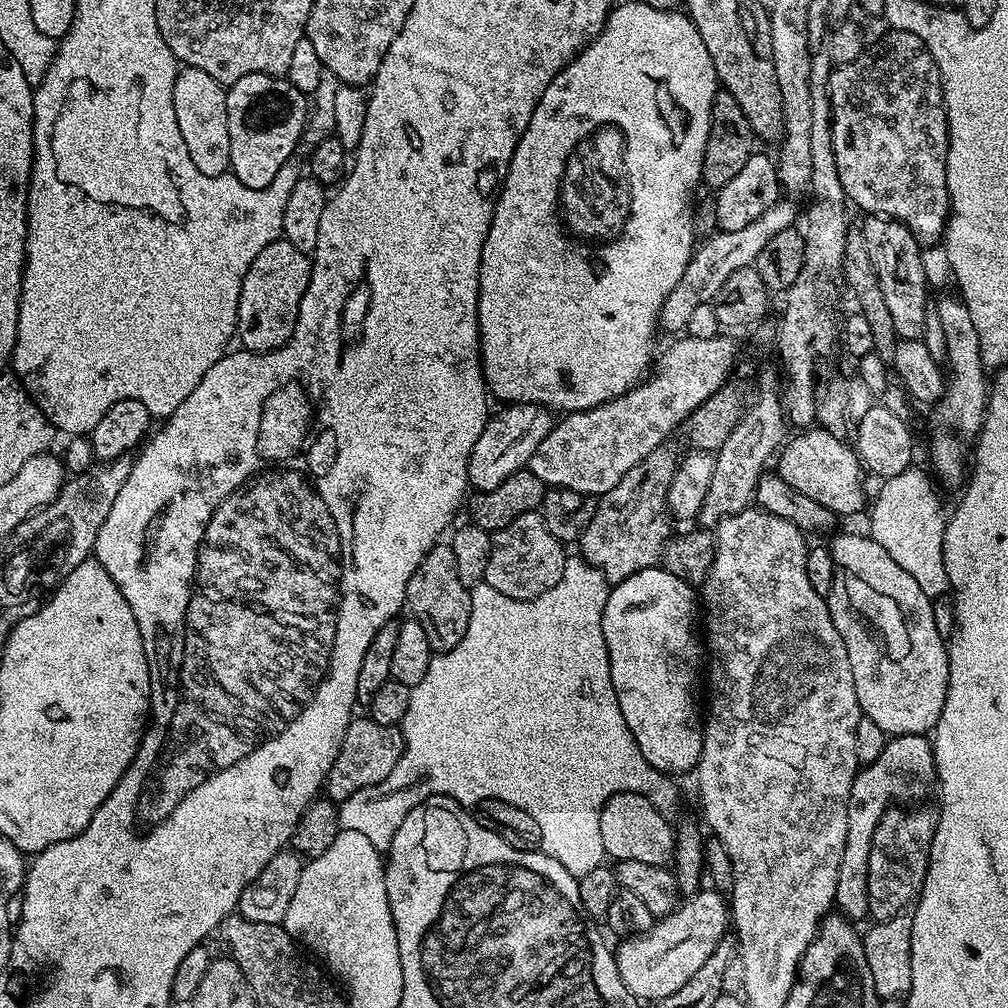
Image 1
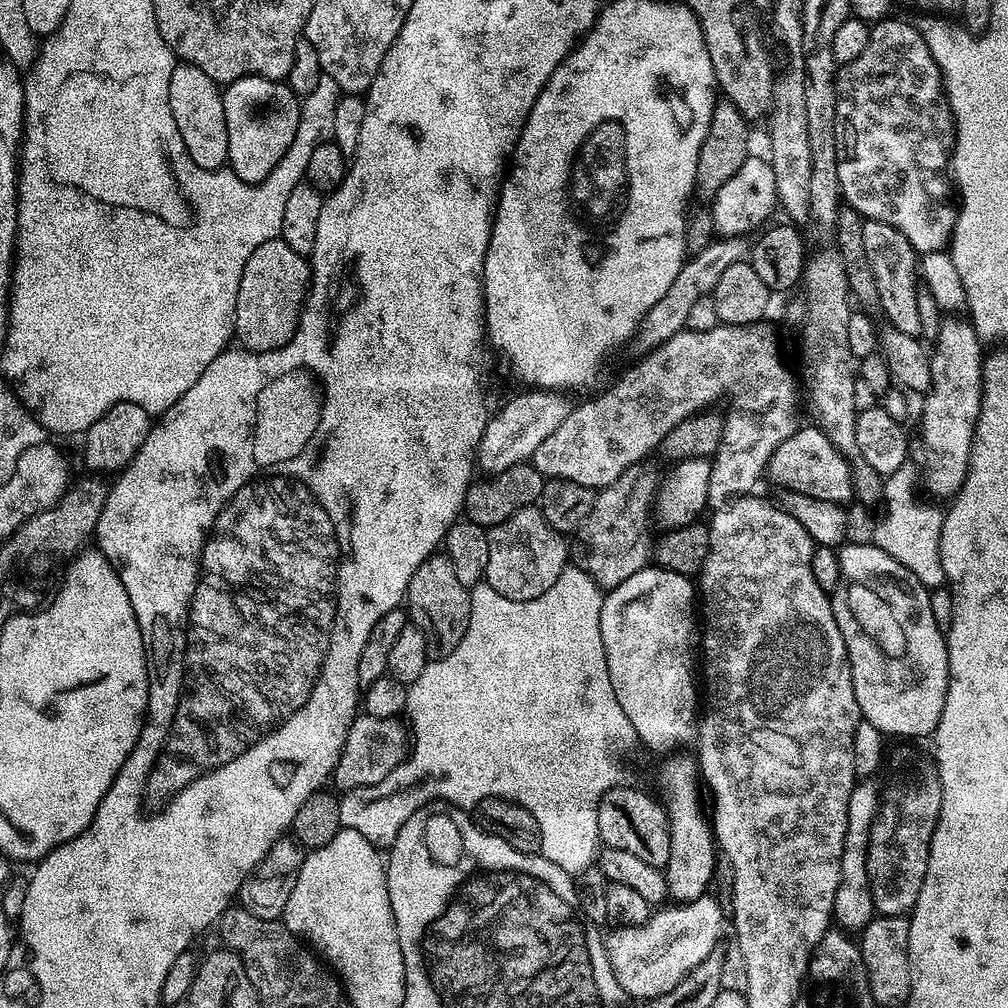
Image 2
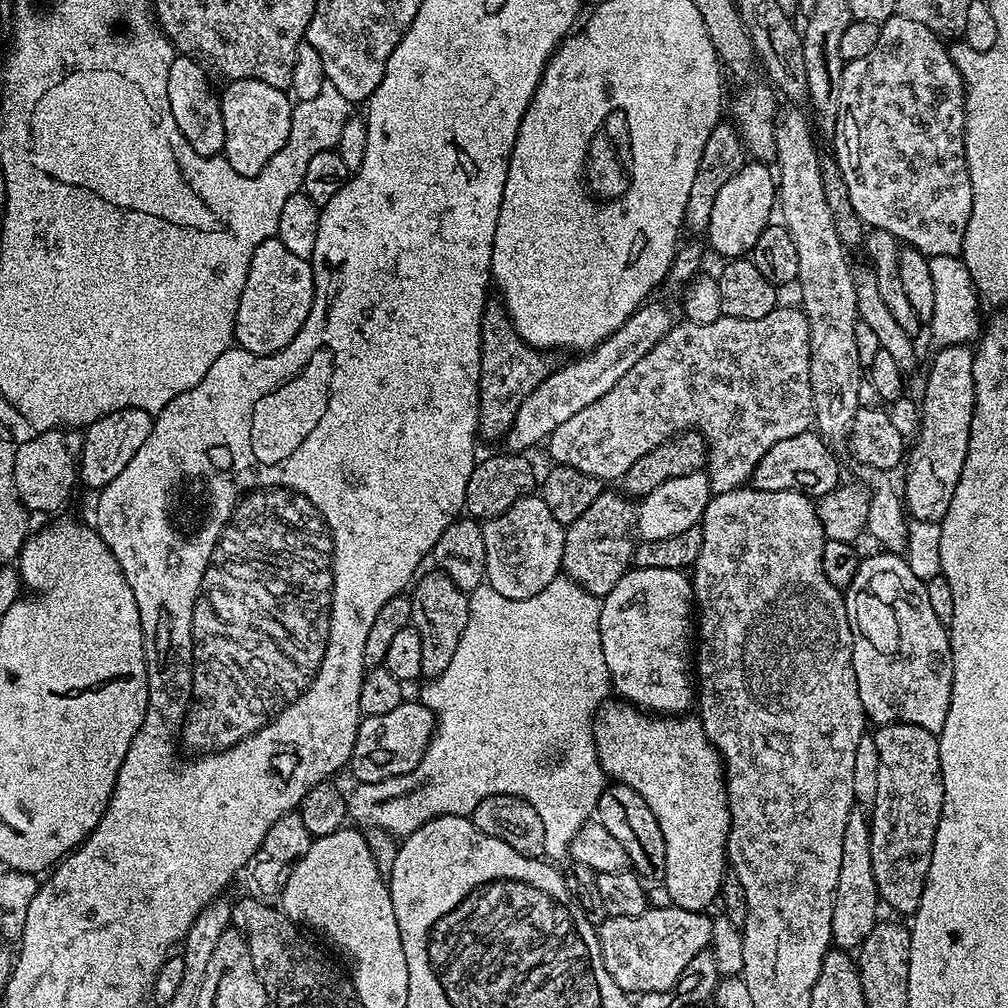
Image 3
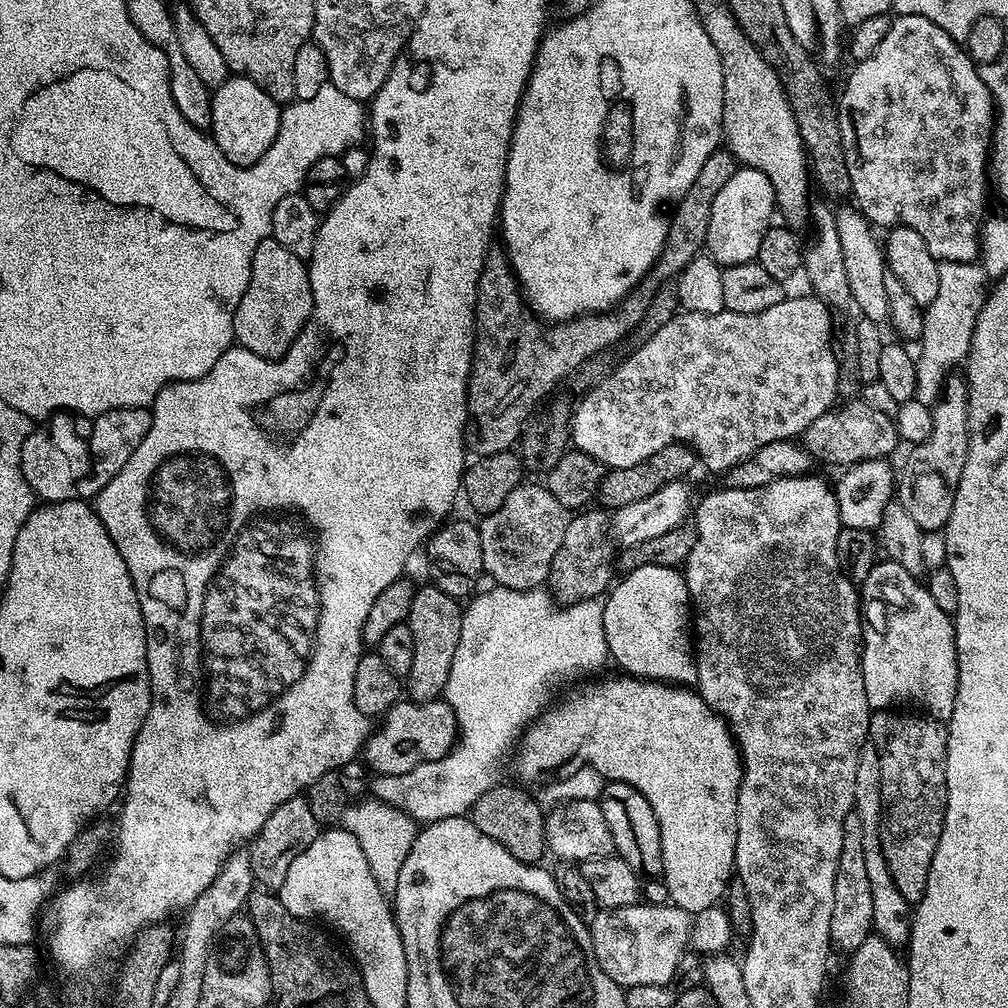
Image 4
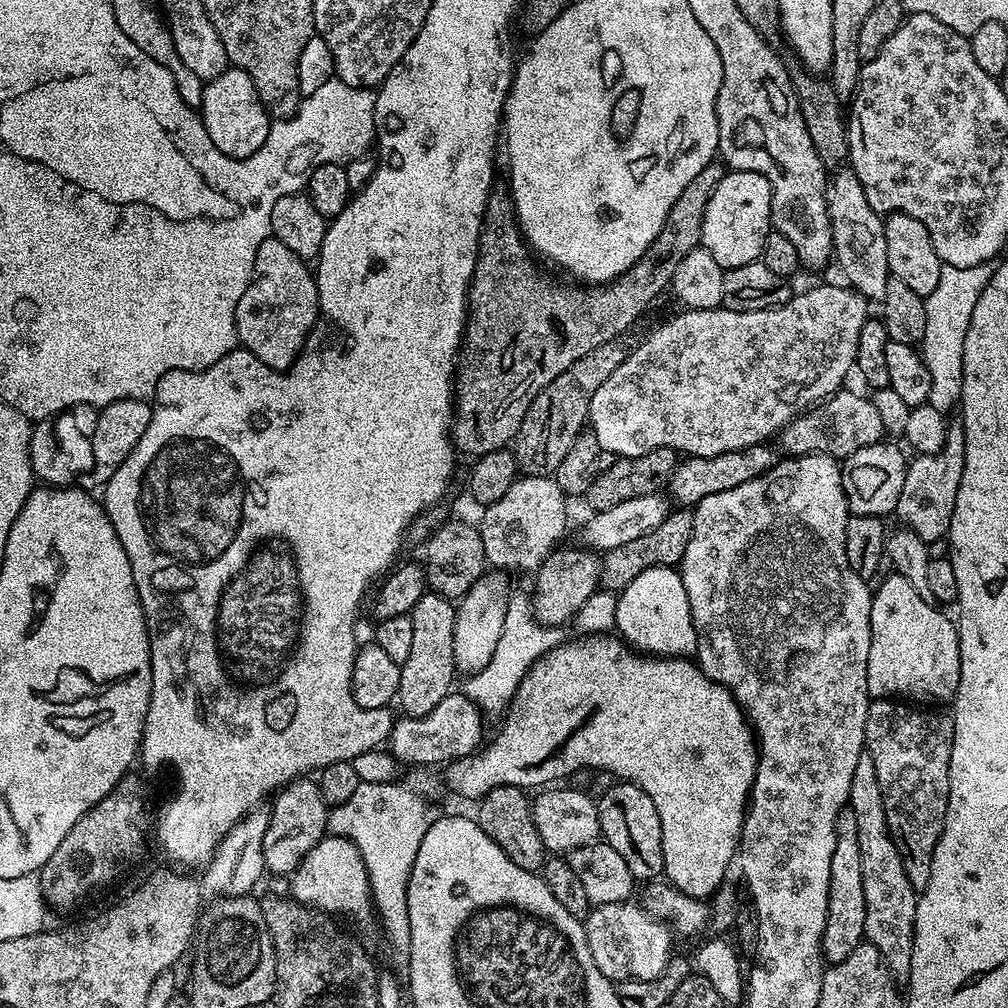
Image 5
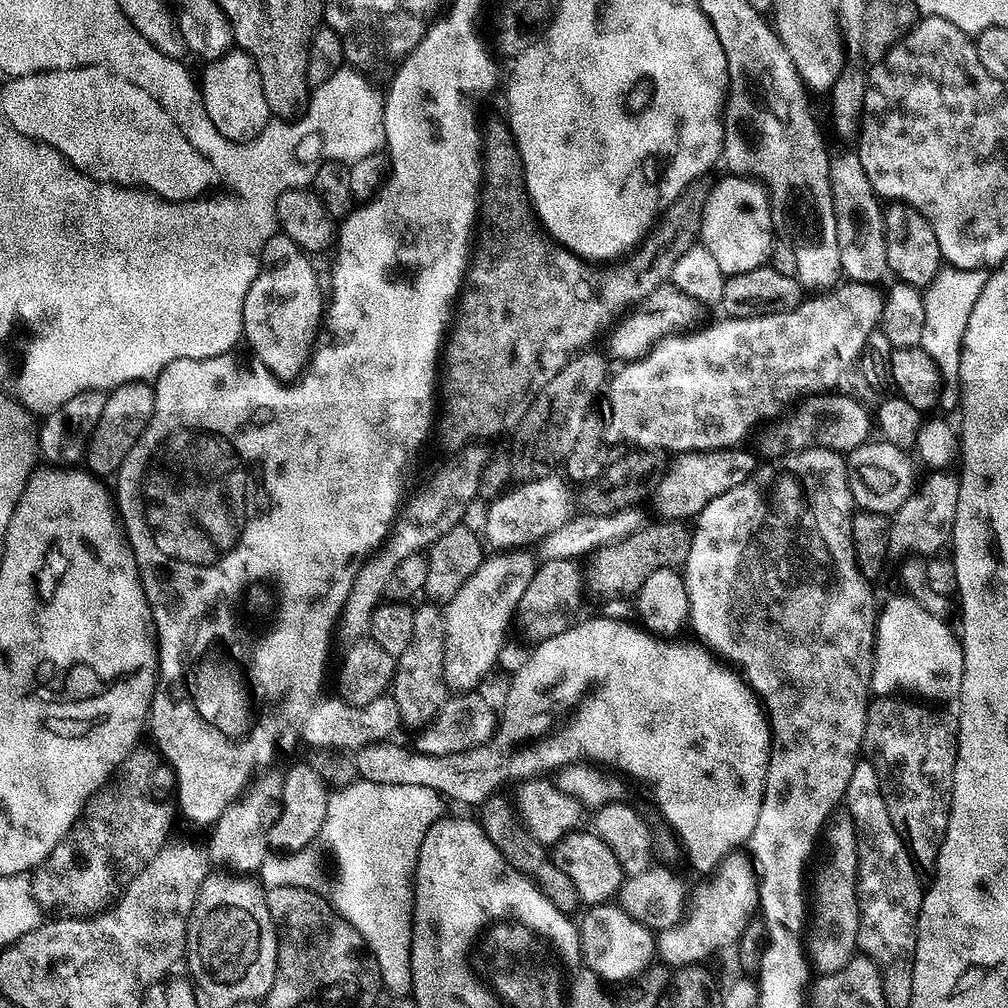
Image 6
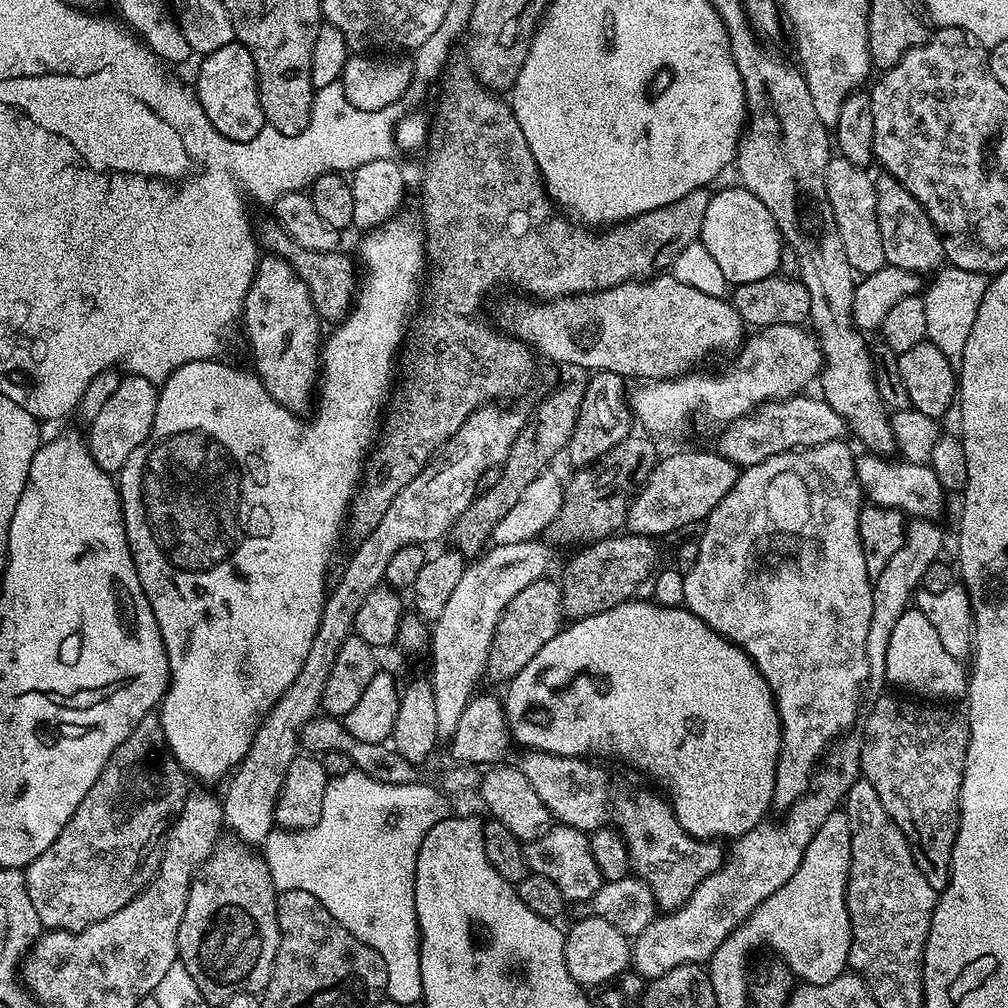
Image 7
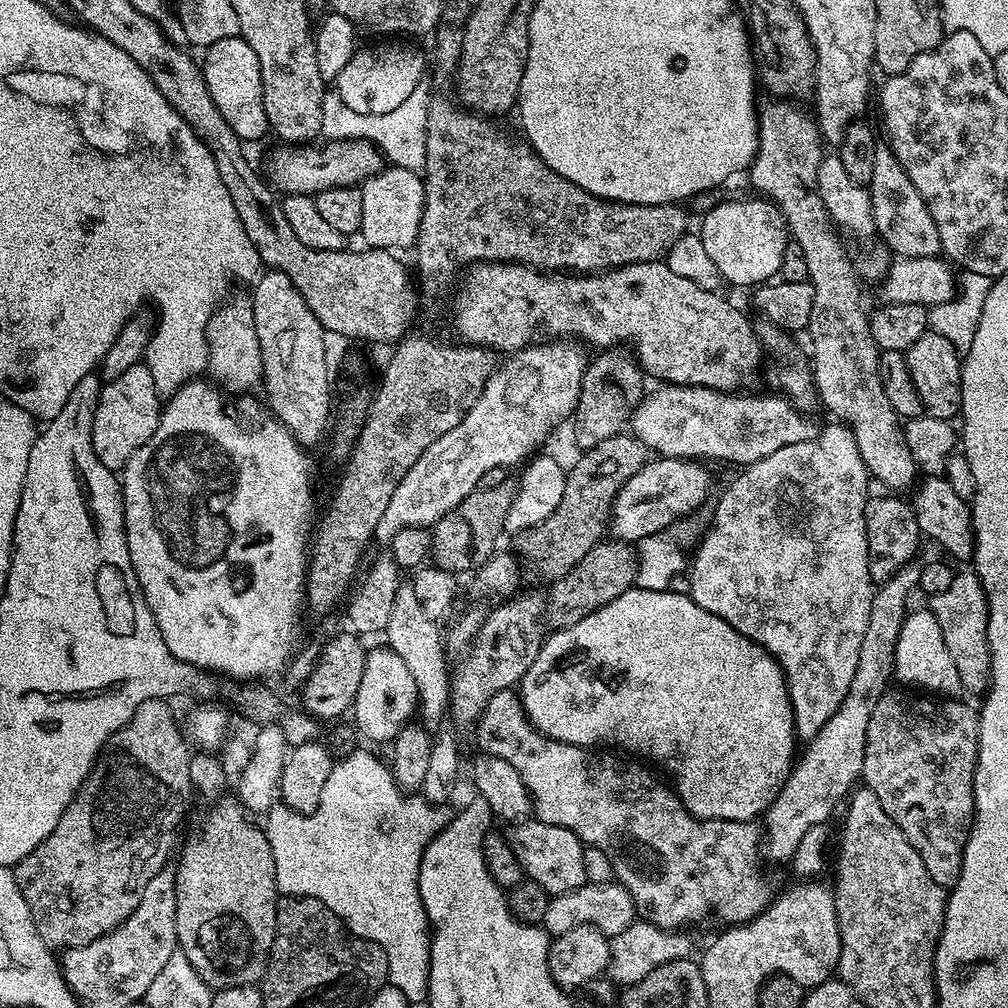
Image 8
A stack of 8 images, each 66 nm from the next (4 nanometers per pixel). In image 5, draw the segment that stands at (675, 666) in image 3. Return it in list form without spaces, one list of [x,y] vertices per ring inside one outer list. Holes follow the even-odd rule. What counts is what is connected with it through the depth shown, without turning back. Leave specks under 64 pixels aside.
[[[675,567],[644,570],[616,596],[614,628],[633,649],[644,654],[656,658],[684,658],[692,654],[688,652],[695,650],[698,633],[679,571]]]

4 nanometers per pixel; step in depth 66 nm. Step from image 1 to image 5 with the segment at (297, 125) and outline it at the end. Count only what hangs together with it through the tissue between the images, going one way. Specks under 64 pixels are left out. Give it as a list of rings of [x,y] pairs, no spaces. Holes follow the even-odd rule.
[[[229,66],[226,71],[216,76],[215,79],[207,81],[204,84],[204,96],[200,100],[198,111],[212,141],[216,143],[223,153],[231,155],[236,159],[252,156],[253,153],[260,149],[262,142],[266,142],[266,134],[268,133],[270,123],[268,110],[264,107],[264,103],[260,101],[260,95],[254,86],[250,74],[242,68]]]

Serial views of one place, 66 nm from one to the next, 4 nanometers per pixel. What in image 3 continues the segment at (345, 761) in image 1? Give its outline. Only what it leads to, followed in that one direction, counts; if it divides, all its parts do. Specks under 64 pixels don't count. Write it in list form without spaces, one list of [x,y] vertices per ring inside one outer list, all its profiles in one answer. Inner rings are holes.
[[[405,702],[394,706],[387,714],[374,714],[361,719],[358,734],[354,738],[354,750],[350,761],[353,781],[361,784],[377,784],[386,778],[410,774],[426,754],[432,734],[436,731],[436,718],[426,705]]]

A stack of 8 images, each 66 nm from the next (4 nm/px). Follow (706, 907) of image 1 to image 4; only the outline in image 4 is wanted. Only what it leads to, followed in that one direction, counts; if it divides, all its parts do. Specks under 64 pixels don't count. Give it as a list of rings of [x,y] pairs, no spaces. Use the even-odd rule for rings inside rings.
[[[671,903],[643,904],[597,911],[590,922],[596,961],[602,970],[621,988],[662,986],[676,979],[680,959],[690,948],[693,917]]]

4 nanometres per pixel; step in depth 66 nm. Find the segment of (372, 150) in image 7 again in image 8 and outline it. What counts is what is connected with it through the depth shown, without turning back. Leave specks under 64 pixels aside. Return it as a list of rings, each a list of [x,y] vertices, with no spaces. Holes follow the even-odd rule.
[[[337,94],[324,97],[324,127],[322,136],[325,141],[366,140],[375,144],[387,161],[397,168],[405,168],[417,174],[426,170],[426,122],[424,112],[420,112],[420,104],[412,104],[412,100],[402,102],[397,109],[381,116],[374,114],[358,114],[350,110]]]

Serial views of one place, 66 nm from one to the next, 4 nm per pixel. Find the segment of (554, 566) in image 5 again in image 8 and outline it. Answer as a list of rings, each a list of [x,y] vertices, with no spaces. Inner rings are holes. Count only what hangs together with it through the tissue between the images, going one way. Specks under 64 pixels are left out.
[[[532,592],[520,595],[497,603],[500,605],[483,617],[480,630],[463,657],[465,660],[457,668],[455,665],[451,673],[450,720],[461,733],[471,733],[482,718],[482,710],[486,710],[486,702],[494,694],[519,685],[534,658],[538,658],[538,650],[546,639],[546,604]]]

